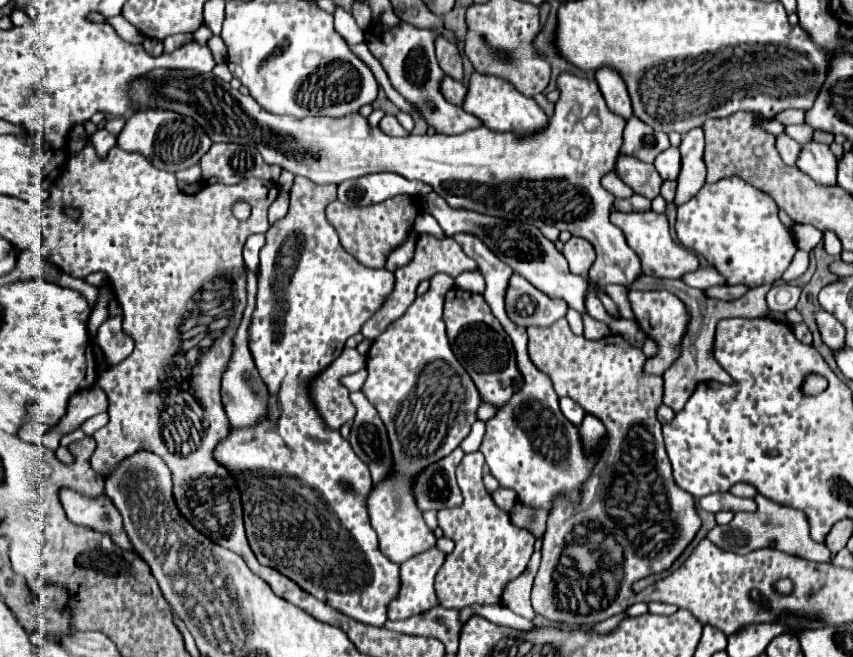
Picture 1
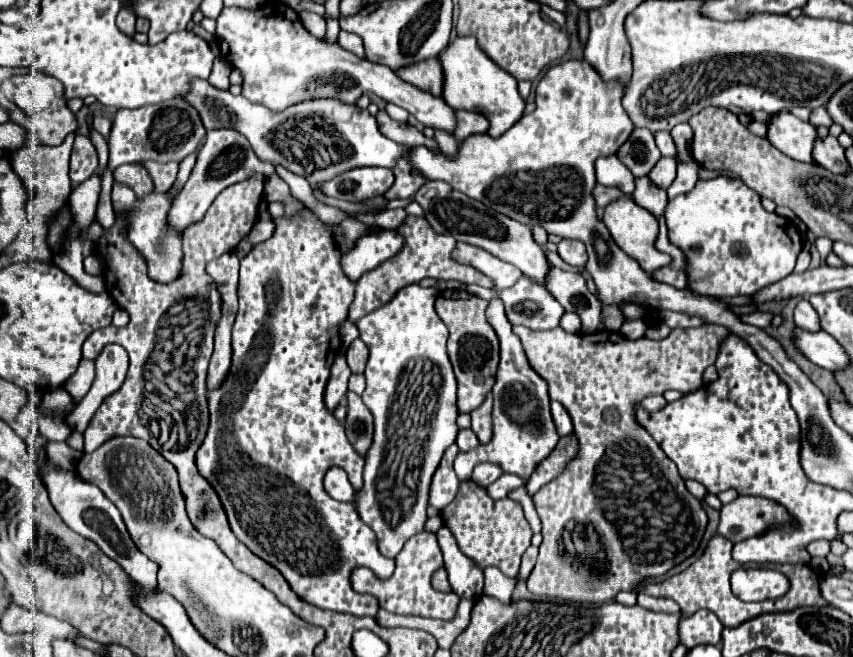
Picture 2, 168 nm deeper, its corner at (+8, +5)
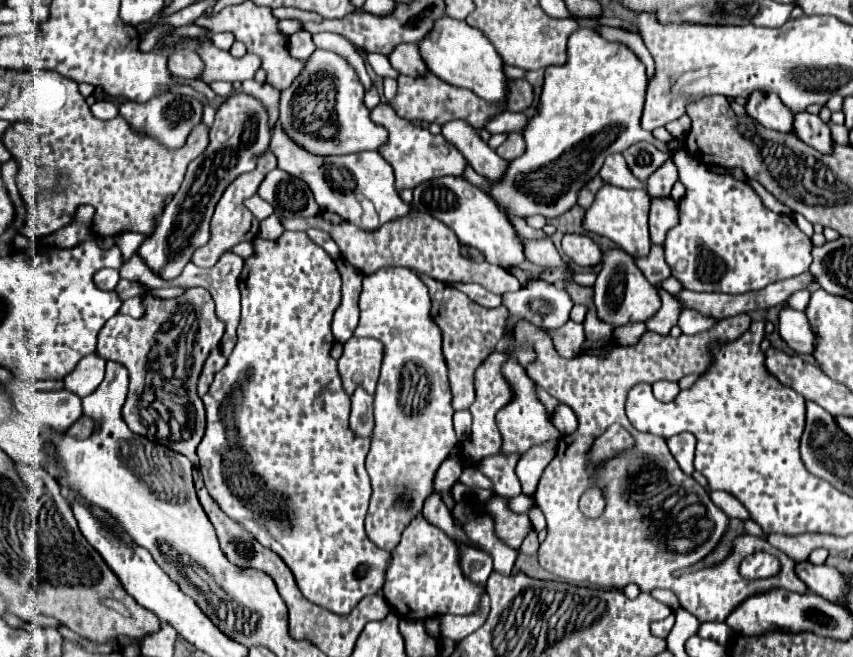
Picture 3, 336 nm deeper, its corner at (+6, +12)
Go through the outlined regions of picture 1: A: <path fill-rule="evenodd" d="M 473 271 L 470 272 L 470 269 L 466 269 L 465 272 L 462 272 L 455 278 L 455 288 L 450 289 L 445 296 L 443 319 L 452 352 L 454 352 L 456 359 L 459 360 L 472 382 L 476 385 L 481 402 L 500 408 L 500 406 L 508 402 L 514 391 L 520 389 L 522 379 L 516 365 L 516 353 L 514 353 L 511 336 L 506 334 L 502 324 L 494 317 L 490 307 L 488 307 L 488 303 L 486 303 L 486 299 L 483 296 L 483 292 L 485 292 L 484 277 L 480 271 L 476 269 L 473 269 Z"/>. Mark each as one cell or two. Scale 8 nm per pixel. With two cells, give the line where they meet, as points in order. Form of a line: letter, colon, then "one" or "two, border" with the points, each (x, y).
A: two, border (455, 287), (469, 290), (482, 295)

